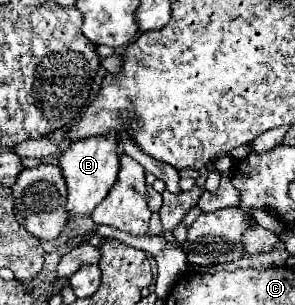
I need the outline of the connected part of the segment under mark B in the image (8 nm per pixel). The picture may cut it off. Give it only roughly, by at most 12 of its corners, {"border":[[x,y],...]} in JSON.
{"border":[[115,134],[59,156],[67,212],[89,216],[117,180]]}

